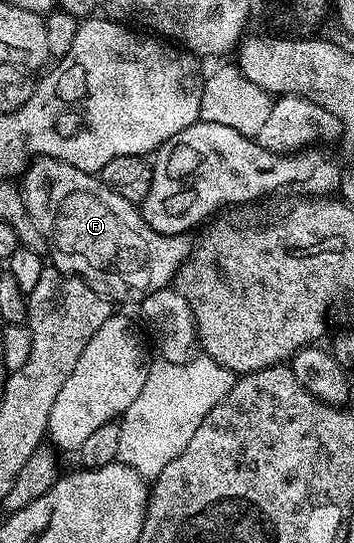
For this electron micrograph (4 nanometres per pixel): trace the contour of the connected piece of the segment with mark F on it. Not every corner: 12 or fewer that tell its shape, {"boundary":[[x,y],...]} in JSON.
{"boundary":[[21,175],[54,269],[112,303],[170,287],[190,233],[157,232],[102,177]]}

